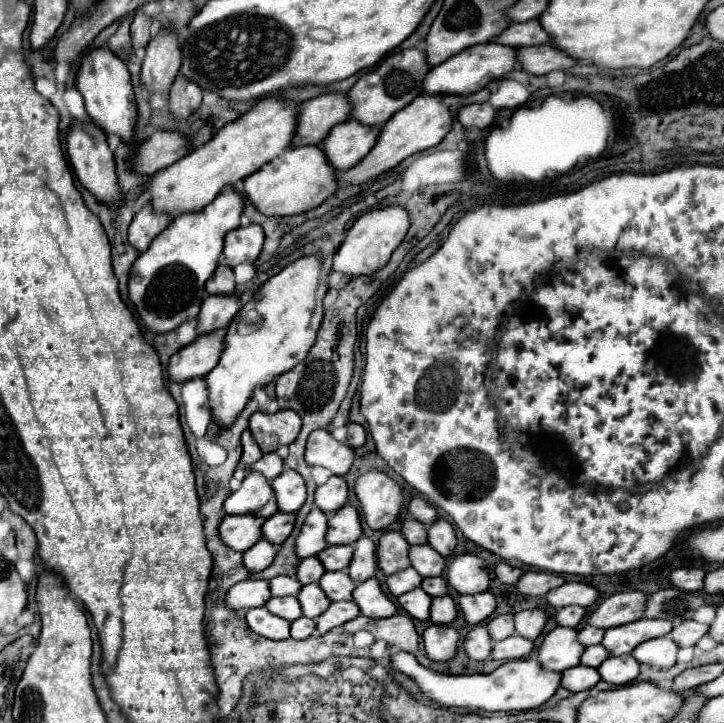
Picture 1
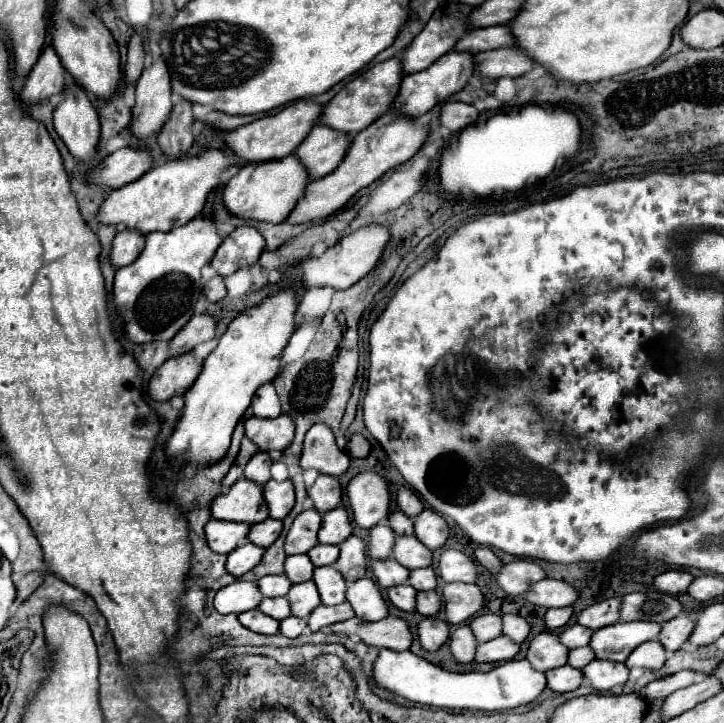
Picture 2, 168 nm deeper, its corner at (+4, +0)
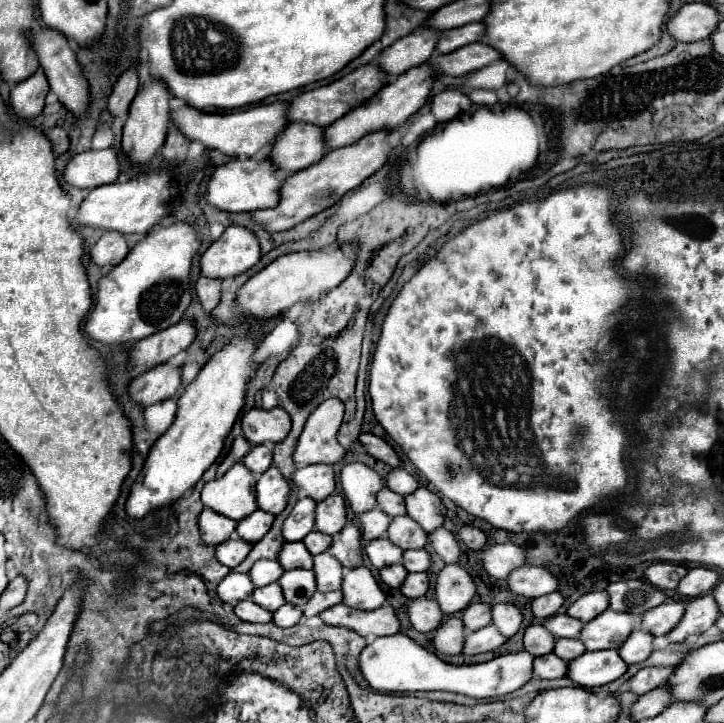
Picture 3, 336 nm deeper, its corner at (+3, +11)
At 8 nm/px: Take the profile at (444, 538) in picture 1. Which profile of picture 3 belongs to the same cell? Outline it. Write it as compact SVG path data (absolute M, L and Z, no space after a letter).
M420 486L414 490L406 500L406 512L412 520L416 520L424 532L432 532L432 528L440 528L444 522L444 516L438 510L438 502L442 502L434 492Z

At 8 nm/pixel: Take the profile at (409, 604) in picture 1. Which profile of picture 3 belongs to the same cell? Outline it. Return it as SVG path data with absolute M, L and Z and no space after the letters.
M392 564L388 568L382 568L380 570L380 578L384 584L392 586L392 588L400 588L402 586L402 580L406 578L406 568L402 564Z

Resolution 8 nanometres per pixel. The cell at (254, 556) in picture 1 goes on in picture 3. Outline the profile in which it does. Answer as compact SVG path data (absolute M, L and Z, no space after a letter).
M230 538L230 540L224 540L222 544L216 546L216 558L220 564L234 568L246 558L250 548L252 548L252 544L240 540L240 538Z

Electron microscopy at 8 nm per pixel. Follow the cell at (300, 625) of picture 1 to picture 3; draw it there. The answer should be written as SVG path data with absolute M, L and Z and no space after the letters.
M284 604L280 606L276 612L274 612L274 618L272 622L280 628L290 628L294 626L298 620L302 618L302 610L298 606L292 606L292 604Z

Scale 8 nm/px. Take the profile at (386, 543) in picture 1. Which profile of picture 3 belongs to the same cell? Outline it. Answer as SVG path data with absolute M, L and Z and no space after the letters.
M374 508L374 510L360 514L360 522L362 522L362 538L364 538L364 542L370 542L374 538L386 536L390 516L386 516L380 508Z

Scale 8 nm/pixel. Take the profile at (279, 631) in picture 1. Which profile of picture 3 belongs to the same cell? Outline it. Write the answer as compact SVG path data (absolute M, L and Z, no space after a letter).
M242 600L234 606L234 614L242 620L242 622L252 622L252 624L266 624L272 622L272 614L264 608L260 608L258 604L254 604L252 600Z

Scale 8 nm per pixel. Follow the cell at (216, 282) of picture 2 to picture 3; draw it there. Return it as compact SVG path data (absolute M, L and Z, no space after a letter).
M200 276L198 282L196 282L196 294L200 298L200 304L204 308L204 312L212 312L218 302L220 302L220 286L222 286L222 280L218 278L204 278Z

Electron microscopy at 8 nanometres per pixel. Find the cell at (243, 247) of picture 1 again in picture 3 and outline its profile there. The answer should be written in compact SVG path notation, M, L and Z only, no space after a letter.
M230 226L200 258L200 272L208 278L240 276L260 260L260 244L244 226Z

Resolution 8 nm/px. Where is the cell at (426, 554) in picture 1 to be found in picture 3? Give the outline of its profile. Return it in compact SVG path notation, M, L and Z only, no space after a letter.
M410 516L392 518L392 522L388 526L388 538L402 550L424 548L428 542L426 532L418 524L414 524L414 520L410 520Z

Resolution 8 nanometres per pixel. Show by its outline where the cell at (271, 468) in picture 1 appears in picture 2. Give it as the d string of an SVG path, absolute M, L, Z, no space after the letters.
M259 451L251 457L251 461L245 465L245 477L251 481L257 481L261 485L265 485L271 479L269 467L271 467L271 457L265 451Z

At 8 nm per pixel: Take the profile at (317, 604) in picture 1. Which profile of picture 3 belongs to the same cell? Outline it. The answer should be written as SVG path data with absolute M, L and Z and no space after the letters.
M302 568L286 570L278 578L278 584L284 592L284 600L298 606L298 608L304 608L306 600L310 600L312 592L316 590L314 572L312 570L302 570Z

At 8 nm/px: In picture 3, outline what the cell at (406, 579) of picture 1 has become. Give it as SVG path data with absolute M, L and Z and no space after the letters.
M378 538L366 544L366 554L374 568L384 568L402 562L402 548L392 544L388 538Z

